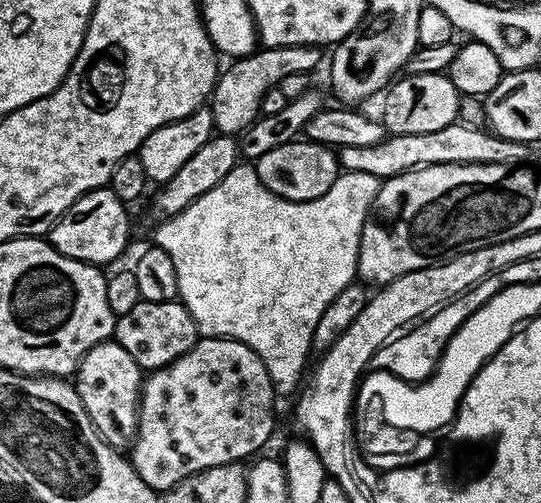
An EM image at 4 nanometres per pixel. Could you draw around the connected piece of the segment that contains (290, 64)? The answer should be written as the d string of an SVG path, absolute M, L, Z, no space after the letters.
M264 47L250 55L229 62L221 70L216 87L212 90L210 110L212 126L219 134L239 136L255 123L260 115L260 102L271 87L277 86L282 77L290 73L308 75L320 63L320 47Z

